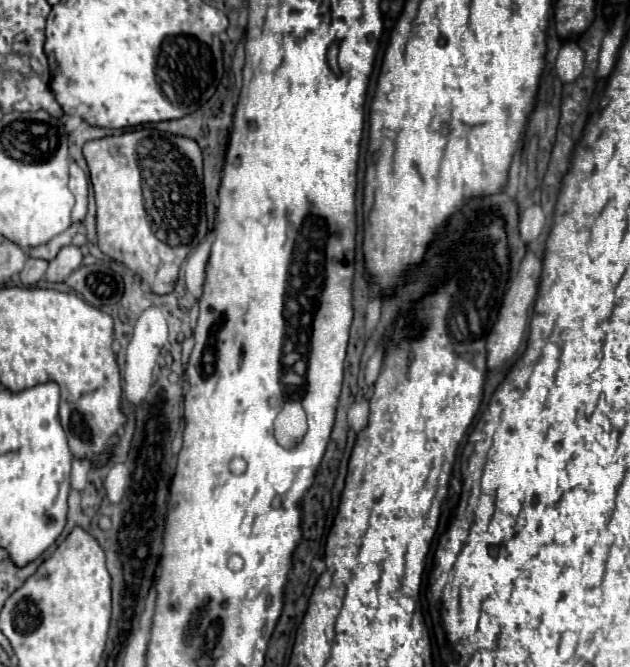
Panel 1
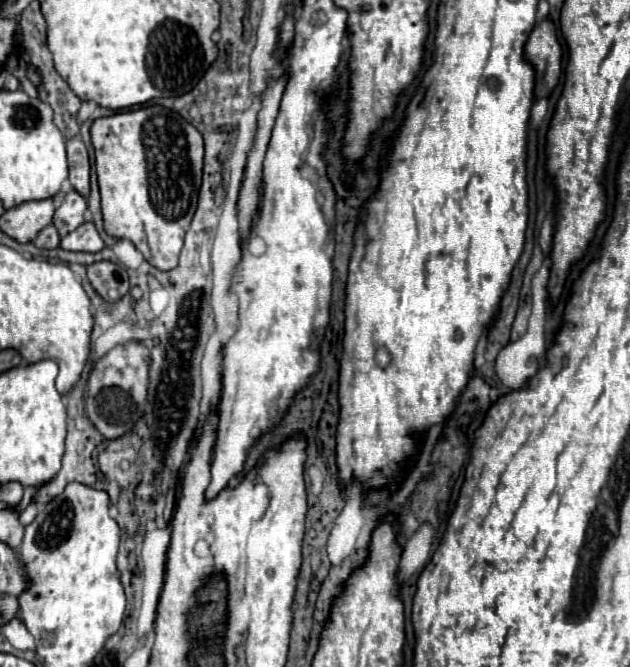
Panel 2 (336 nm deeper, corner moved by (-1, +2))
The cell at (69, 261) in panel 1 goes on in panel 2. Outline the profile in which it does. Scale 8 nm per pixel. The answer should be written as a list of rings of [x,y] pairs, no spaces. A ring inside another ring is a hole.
[[[85,222],[79,226],[75,232],[67,234],[61,240],[63,250],[73,250],[73,252],[99,252],[105,248],[105,242],[101,240],[97,228],[93,222]]]

